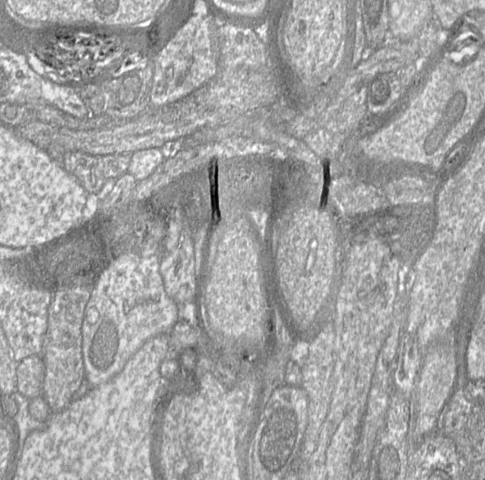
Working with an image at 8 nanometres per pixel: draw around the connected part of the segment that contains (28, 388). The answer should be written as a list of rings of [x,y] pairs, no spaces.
[[[31,355],[18,363],[16,370],[17,391],[33,399],[42,395],[43,382],[45,378],[45,365],[38,355]]]

